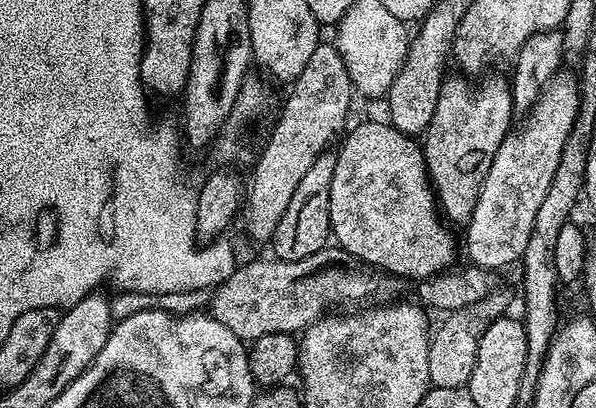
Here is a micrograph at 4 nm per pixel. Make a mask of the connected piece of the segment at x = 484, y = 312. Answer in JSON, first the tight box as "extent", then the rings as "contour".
{"extent":[428,290,510,389],"contour":[[[495,290],[480,302],[473,303],[472,306],[462,307],[460,310],[445,315],[442,318],[442,324],[435,327],[431,333],[428,354],[429,378],[433,387],[456,389],[469,385],[472,371],[475,370],[479,340],[483,336],[484,330],[499,316],[505,315],[509,309],[507,306],[510,298],[502,291]]]}

